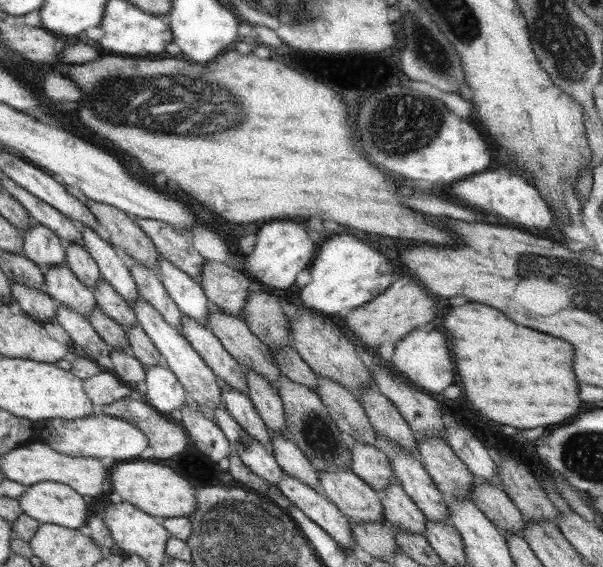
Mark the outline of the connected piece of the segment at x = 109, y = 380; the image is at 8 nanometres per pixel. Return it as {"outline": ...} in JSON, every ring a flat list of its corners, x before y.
{"outline":[[103,370,95,376,85,379,83,389,94,406,109,405,123,398,137,395,135,387,125,385,109,370]]}

